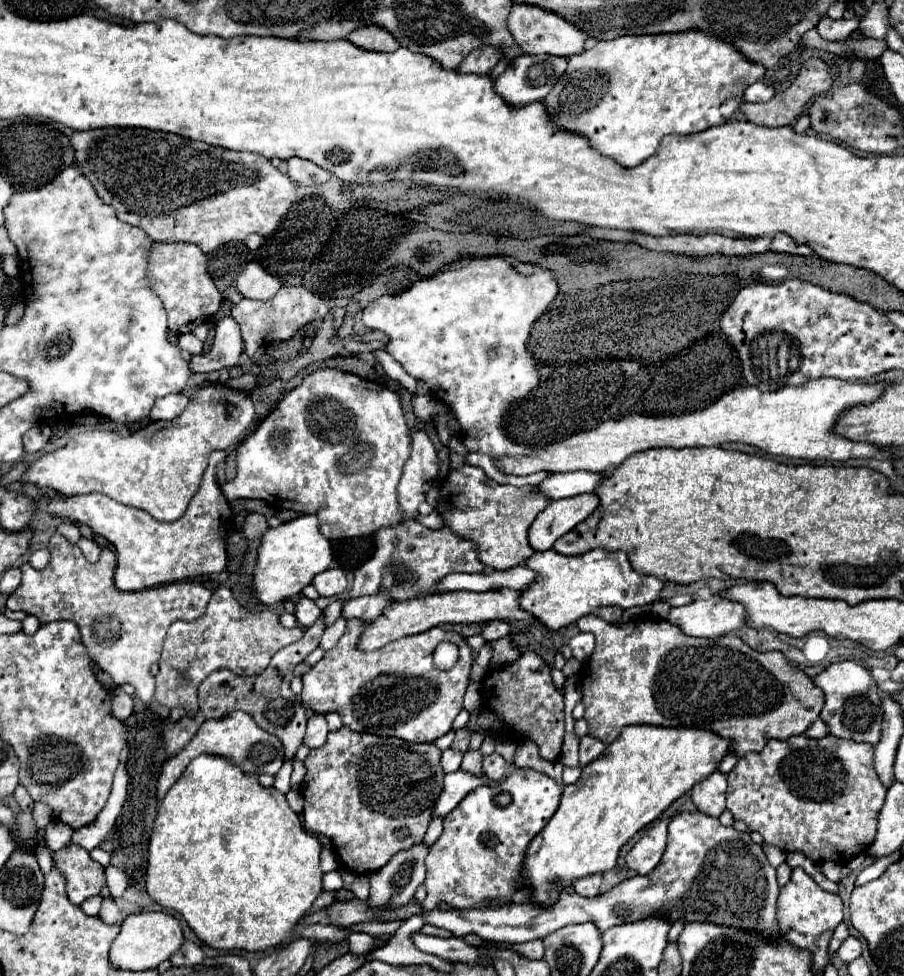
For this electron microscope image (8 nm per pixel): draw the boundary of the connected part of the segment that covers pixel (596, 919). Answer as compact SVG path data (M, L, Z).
M680 812L676 814L668 824L668 846L662 856L662 862L646 876L634 876L620 884L616 884L606 894L600 894L598 898L582 898L578 894L562 894L560 900L554 906L536 906L536 904L506 904L498 908L474 908L474 910L432 910L424 912L418 902L410 902L410 906L404 906L402 910L386 910L386 914L374 914L370 912L368 904L360 900L350 902L334 902L330 904L330 916L328 922L334 926L352 926L358 922L388 922L388 920L408 920L414 914L422 914L428 924L434 924L438 928L450 930L454 936L466 936L476 934L484 940L492 942L506 942L506 944L522 944L538 938L546 938L550 932L578 922L592 922L600 932L606 932L612 926L644 920L650 916L656 918L668 918L670 922L686 920L686 922L712 922L720 926L734 926L746 932L756 932L764 938L778 940L780 928L776 922L776 898L778 898L780 886L776 882L776 870L768 864L766 854L762 846L754 844L748 834L738 832L736 828L726 828L718 822L718 818L700 814L700 812Z

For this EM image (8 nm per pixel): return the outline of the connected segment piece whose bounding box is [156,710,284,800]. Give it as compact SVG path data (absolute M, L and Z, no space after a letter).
M236 710L220 720L206 720L186 746L178 754L174 754L172 758L168 758L164 762L160 778L158 778L158 792L156 792L158 800L164 798L168 788L182 776L186 766L200 754L222 756L228 762L232 762L234 766L238 766L244 774L254 774L254 776L276 774L284 762L282 760L282 744L278 742L278 738L274 738L272 734L266 734L262 728L258 728L256 722L250 718L250 714Z

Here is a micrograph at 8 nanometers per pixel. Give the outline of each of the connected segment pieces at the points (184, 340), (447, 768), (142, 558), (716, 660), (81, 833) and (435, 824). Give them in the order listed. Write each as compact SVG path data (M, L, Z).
M190 332L178 336L178 346L180 346L182 350L192 352L192 354L202 354L202 342L200 342L194 334L190 334Z
M448 748L442 752L442 760L440 760L444 772L456 772L462 764L462 752L460 750L454 750L454 748Z
M222 450L210 454L210 464L204 472L198 492L192 496L184 516L174 522L158 522L148 512L118 504L104 494L88 494L88 496L72 496L72 498L60 496L58 500L40 498L38 508L42 512L56 514L60 518L70 518L70 520L78 520L80 524L88 524L94 534L104 536L116 548L118 590L136 592L166 582L180 582L202 574L222 572L228 560L226 534L232 526L232 510L216 482L214 468L224 458L226 452Z
M594 614L582 616L578 620L578 628L596 636L592 660L588 660L582 674L582 702L586 706L584 718L590 724L590 736L600 738L606 744L614 742L622 728L630 724L706 728L722 738L728 738L732 754L746 756L750 752L760 752L768 738L786 740L802 734L822 710L822 690L816 688L802 670L792 666L782 652L756 652L734 634L714 640L692 638L684 636L682 630L660 618L638 618L628 624L614 626L602 622Z
M118 766L116 776L114 776L112 794L108 798L108 804L104 806L104 810L98 814L98 818L90 826L84 826L84 828L74 830L74 834L70 838L70 844L88 848L88 852L90 852L92 848L96 848L106 838L106 834L112 830L112 826L114 826L114 822L116 822L116 818L120 814L120 808L124 804L126 786L128 786L126 768L124 766Z
M433 818L430 822L426 835L423 839L424 843L430 848L434 842L440 837L443 831L443 819Z

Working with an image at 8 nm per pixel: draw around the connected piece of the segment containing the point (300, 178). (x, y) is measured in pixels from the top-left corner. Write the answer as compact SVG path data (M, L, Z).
M290 158L288 160L288 176L302 184L302 186L310 186L310 184L324 184L332 178L332 174L324 168L318 168L314 162L310 160L302 160L302 158Z

